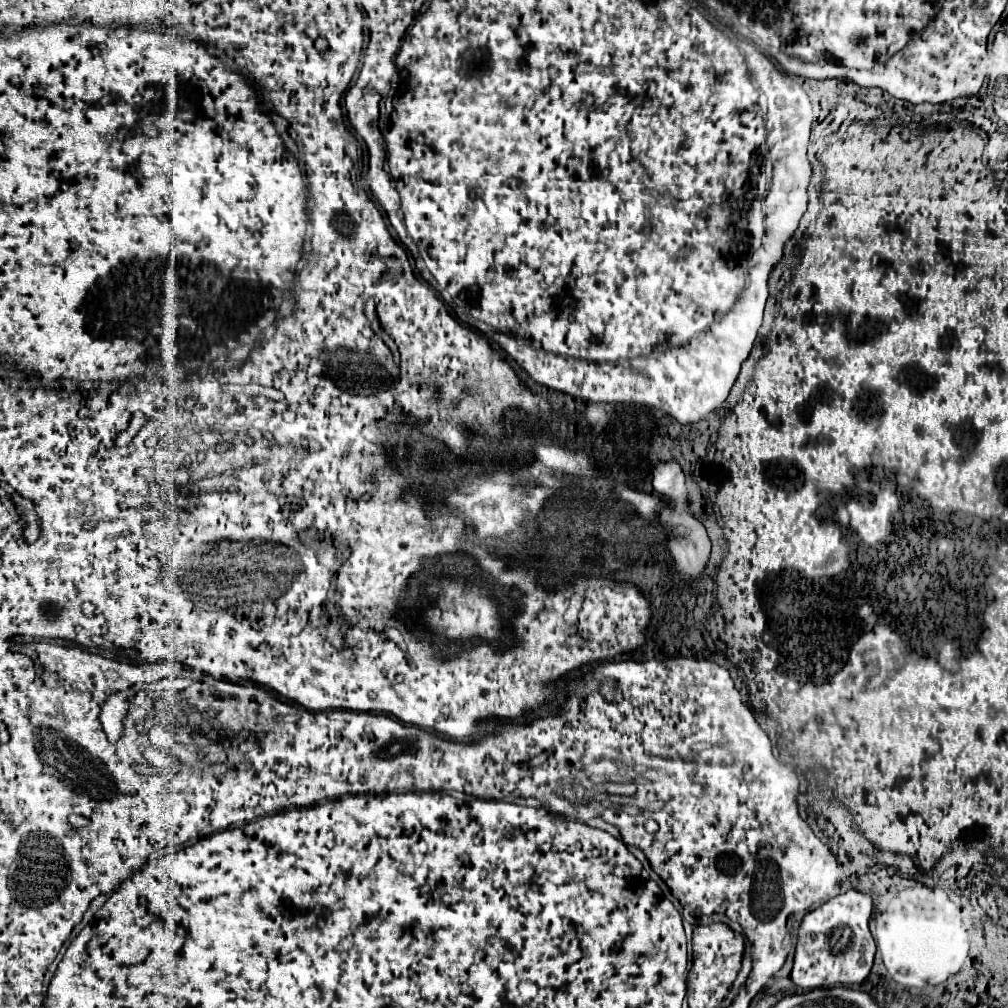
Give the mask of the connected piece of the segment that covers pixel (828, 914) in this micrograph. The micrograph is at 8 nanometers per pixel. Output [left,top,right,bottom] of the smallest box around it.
[791,889,873,989]

